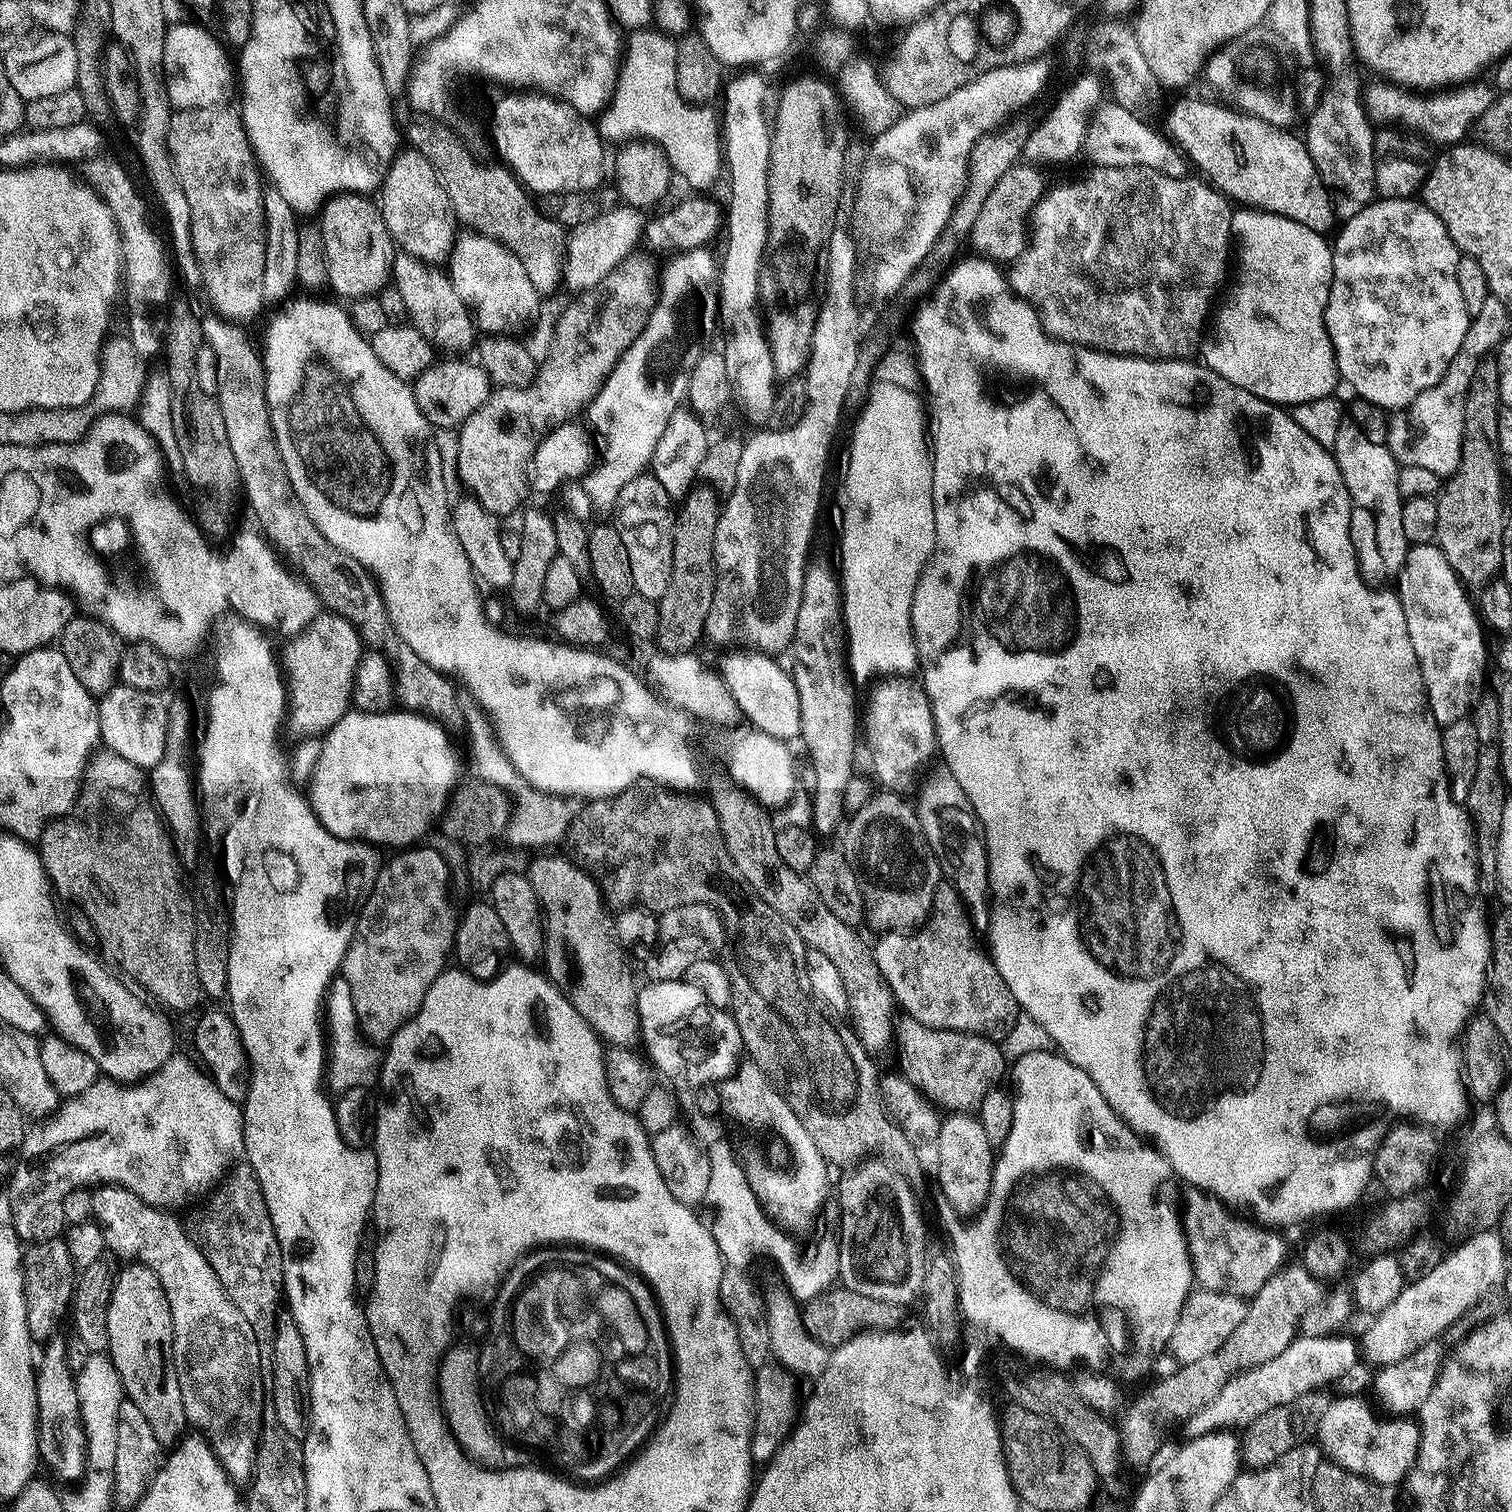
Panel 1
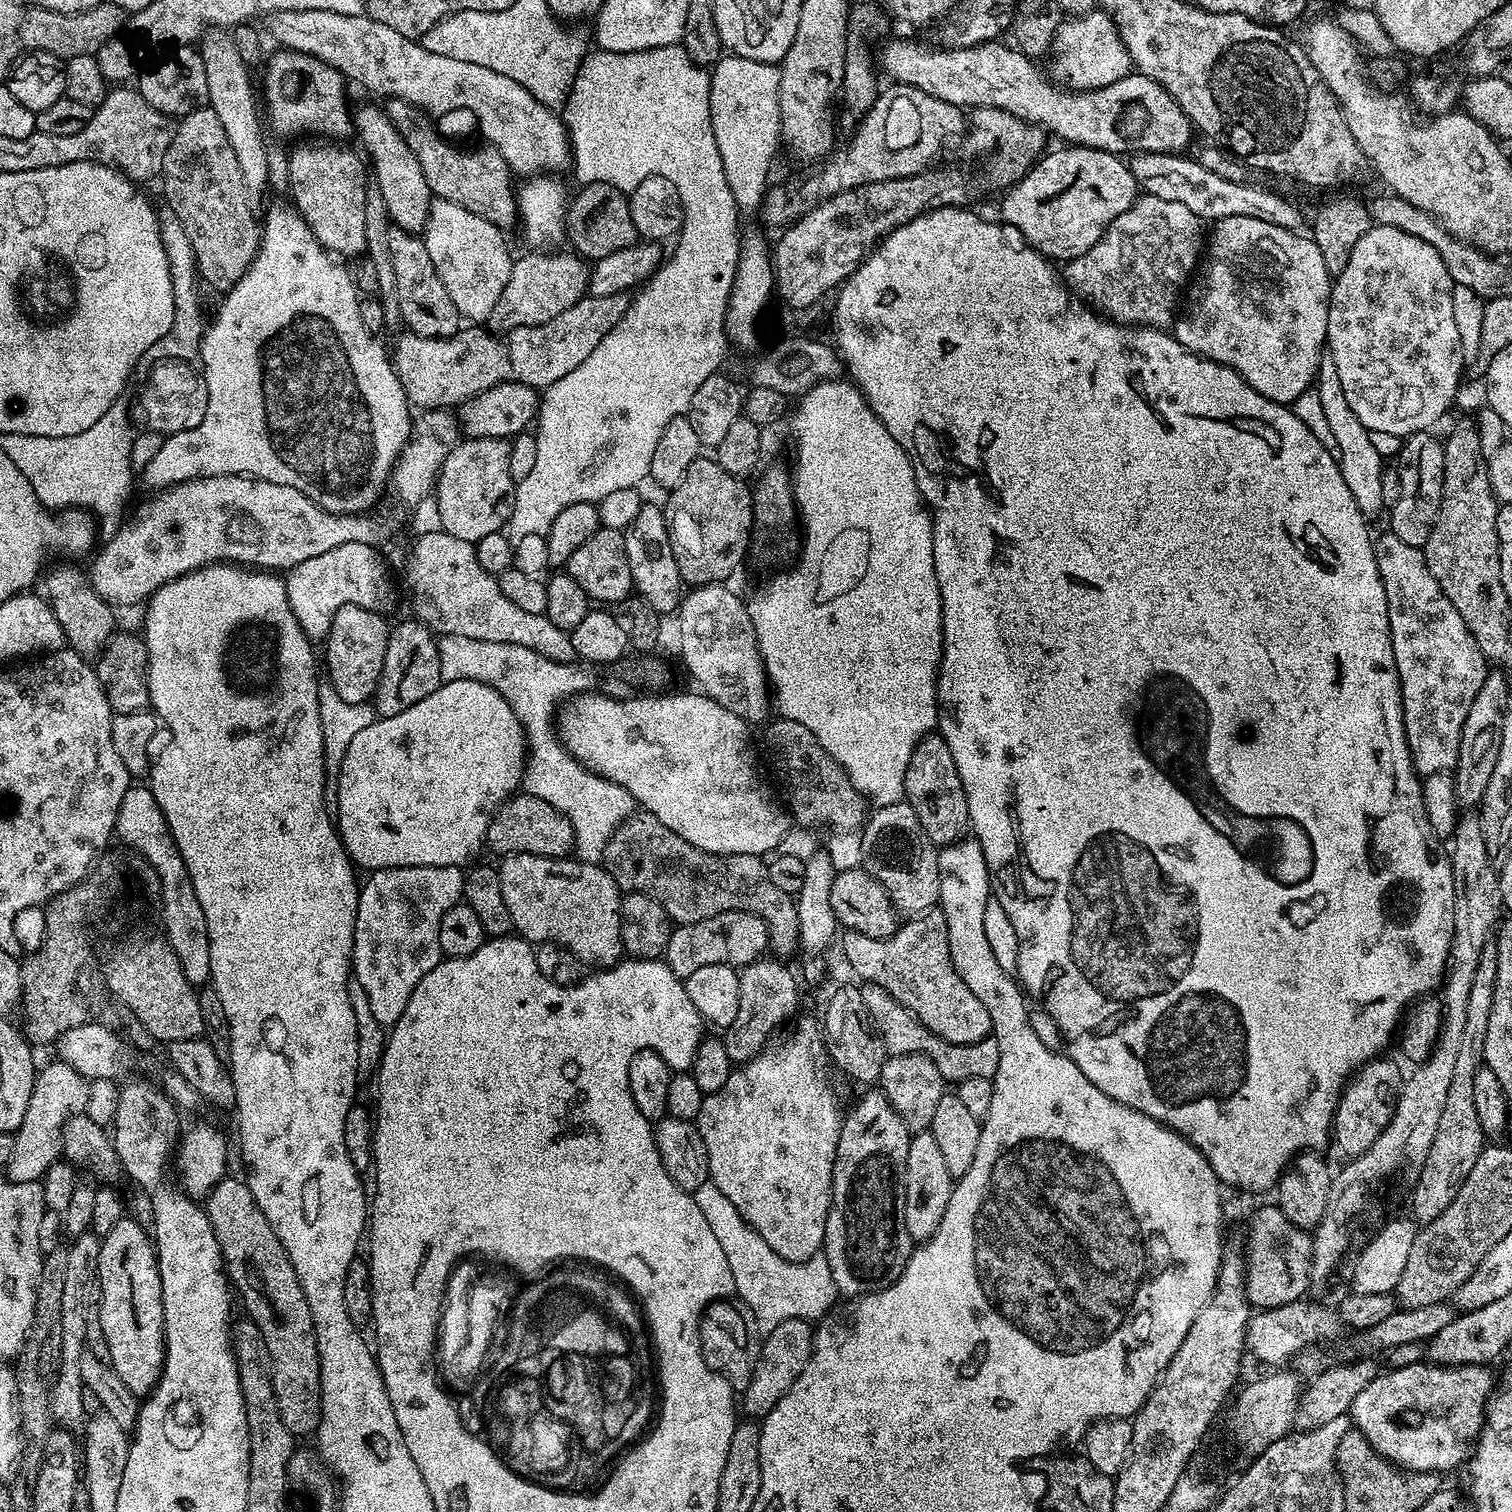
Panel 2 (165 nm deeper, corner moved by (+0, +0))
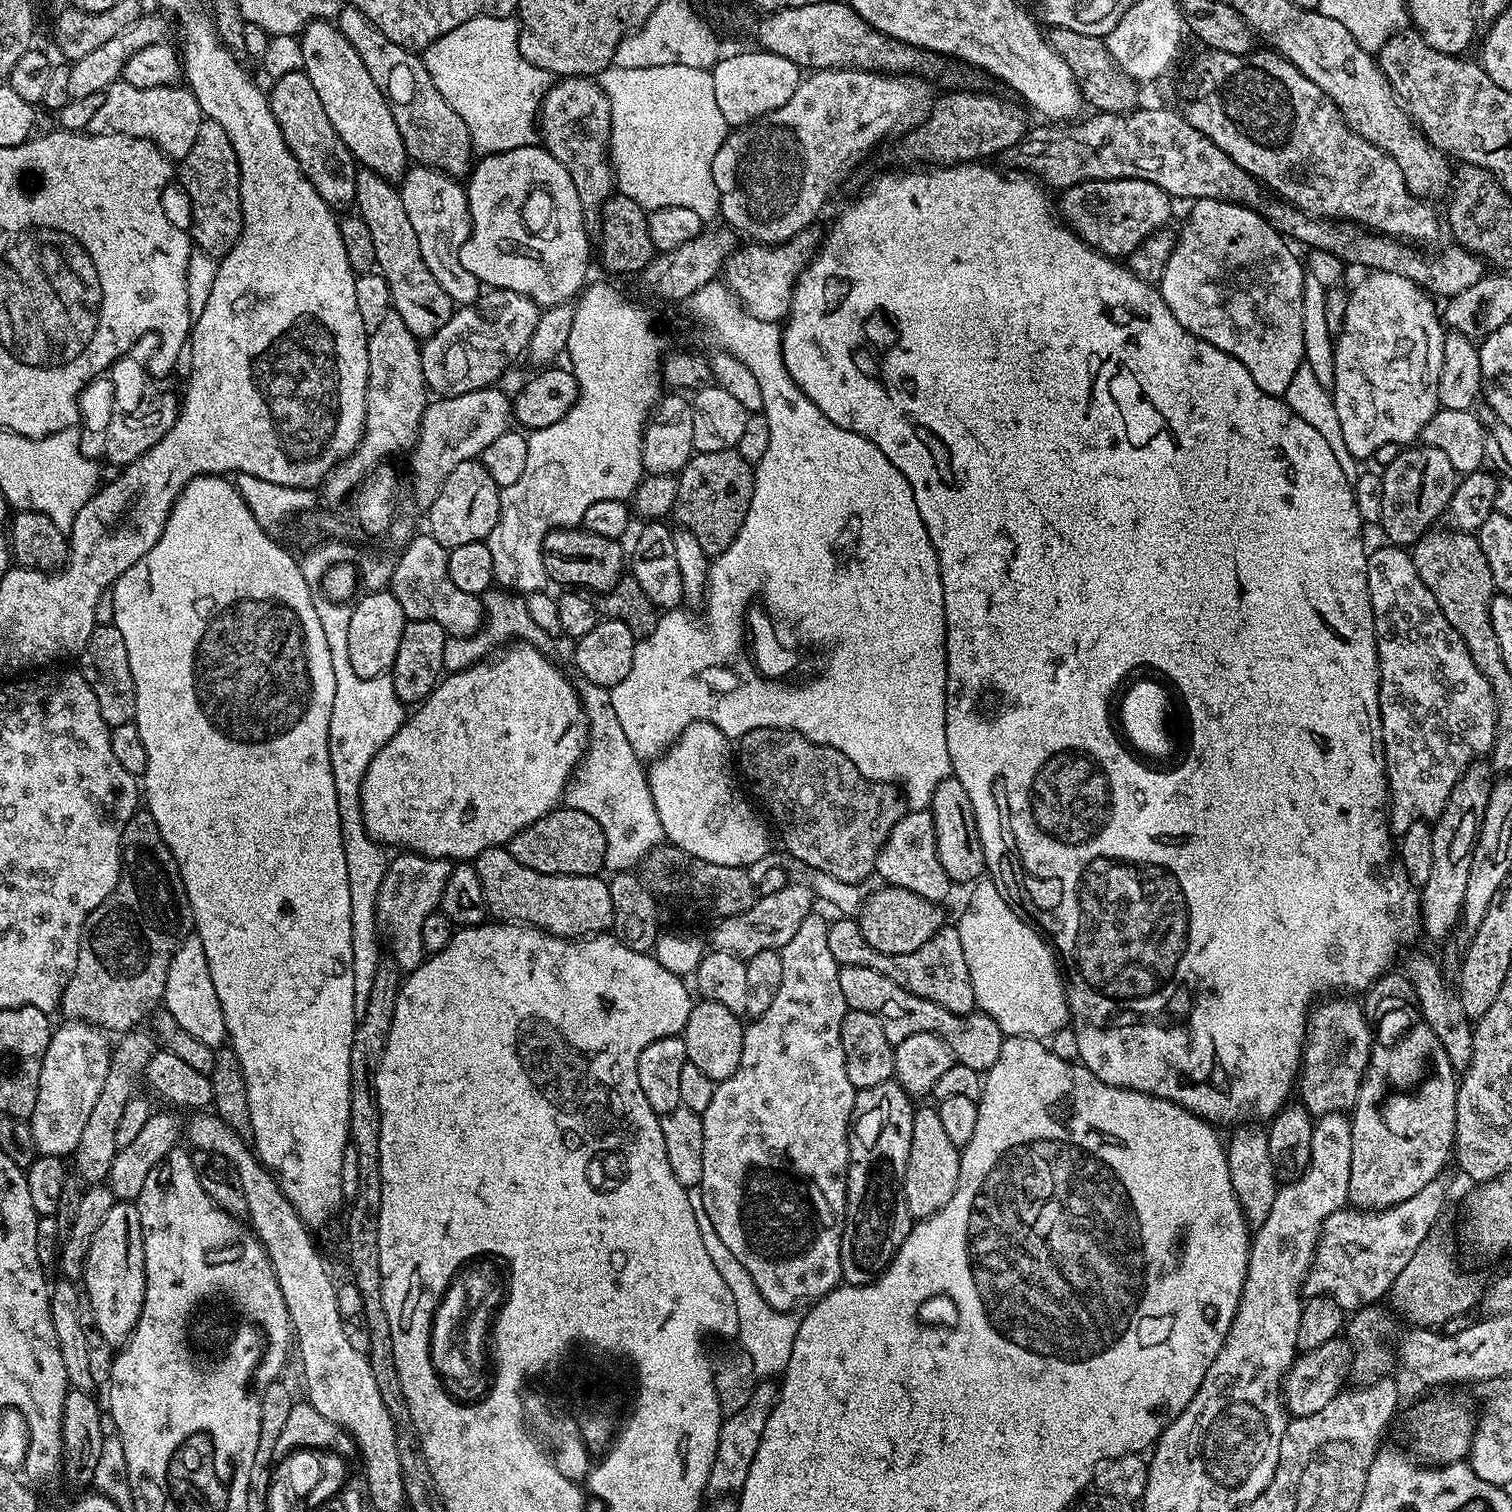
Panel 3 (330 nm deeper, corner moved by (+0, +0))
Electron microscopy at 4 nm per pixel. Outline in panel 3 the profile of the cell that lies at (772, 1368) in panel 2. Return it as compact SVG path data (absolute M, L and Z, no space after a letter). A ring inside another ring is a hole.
M772 1382L757 1383L754 1394L750 1394L750 1402L738 1410L738 1414L727 1417L720 1425L716 1457L710 1466L708 1492L713 1497L724 1498L736 1494L743 1489L746 1474L750 1474L750 1462L754 1462L754 1454L758 1454L758 1442L762 1442L762 1430L772 1413L778 1399L777 1385Z

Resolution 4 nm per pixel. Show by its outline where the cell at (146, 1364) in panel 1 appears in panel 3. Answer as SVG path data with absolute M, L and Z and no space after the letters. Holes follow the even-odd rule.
M132 1202L110 1206L102 1226L94 1234L82 1277L82 1292L90 1309L90 1320L98 1326L102 1338L113 1346L123 1346L132 1337L146 1294L144 1239L140 1210Z

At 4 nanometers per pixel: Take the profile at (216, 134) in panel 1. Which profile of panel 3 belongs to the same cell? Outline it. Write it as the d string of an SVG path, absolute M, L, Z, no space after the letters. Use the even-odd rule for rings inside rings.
M201 119L198 138L190 146L190 154L179 161L178 180L192 203L190 235L195 247L213 258L223 258L236 245L242 234L242 198L240 197L240 167L226 130L218 122Z

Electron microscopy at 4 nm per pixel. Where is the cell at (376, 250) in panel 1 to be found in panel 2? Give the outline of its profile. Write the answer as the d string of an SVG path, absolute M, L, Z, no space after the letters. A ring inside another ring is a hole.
M308 142L301 148L292 148L288 154L291 203L310 226L314 238L328 252L337 257L365 255L365 205L370 172L359 151L351 152L340 142Z

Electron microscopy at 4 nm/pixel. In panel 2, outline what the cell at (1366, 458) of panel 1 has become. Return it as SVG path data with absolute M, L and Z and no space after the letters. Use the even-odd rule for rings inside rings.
M1324 355L1320 359L1320 369L1316 375L1314 385L1319 400L1322 401L1322 411L1326 413L1326 419L1334 438L1338 442L1338 450L1335 455L1340 461L1342 478L1346 478L1346 486L1350 486L1350 494L1354 494L1354 502L1358 502L1358 510L1362 510L1365 518L1373 518L1379 512L1385 511L1382 500L1382 476L1386 467L1385 457L1374 450L1370 443L1370 432L1366 426L1362 426L1358 414L1346 402L1346 393L1342 391L1342 381L1338 378L1338 366L1334 366L1334 358Z

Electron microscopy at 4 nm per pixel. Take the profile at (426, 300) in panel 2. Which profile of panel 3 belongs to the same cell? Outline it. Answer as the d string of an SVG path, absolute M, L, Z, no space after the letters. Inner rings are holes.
M361 167L356 173L354 190L354 208L370 229L376 268L390 286L393 309L401 316L402 322L406 322L406 330L410 330L410 334L417 338L435 336L438 330L442 330L442 326L446 326L446 322L450 322L454 302L448 297L446 290L438 286L434 274L430 274L422 258L422 250L418 250L418 237L414 234L414 226L410 226L406 206L402 206L399 187L393 181L376 174L374 170Z

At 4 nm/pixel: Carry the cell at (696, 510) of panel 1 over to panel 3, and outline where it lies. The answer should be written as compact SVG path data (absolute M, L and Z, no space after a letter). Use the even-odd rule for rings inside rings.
M735 448L714 450L713 452L696 452L688 459L686 466L678 474L677 496L672 506L671 515L676 516L675 523L679 527L694 534L699 545L702 546L702 550L709 557L715 558L727 550L730 542L734 542L734 538L750 510L750 498L754 494L755 481L756 473L753 465L748 464L746 458L742 458Z

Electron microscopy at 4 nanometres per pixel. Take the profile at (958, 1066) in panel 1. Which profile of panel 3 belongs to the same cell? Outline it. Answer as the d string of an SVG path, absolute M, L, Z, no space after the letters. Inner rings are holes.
M866 966L841 967L838 983L842 985L842 998L846 998L849 1009L866 1010L866 1014L880 1017L882 1030L886 1030L886 1038L893 1046L902 1042L902 1038L910 1038L910 1034L938 1032L952 1047L957 1064L970 1066L970 1070L981 1074L987 1073L1002 1054L1002 1042L1006 1038L1004 1032L998 1022L994 1022L994 1018L985 1012L973 1010L965 1017L953 1016L940 1008L938 1002L930 1002L898 986L898 982L886 978L886 974Z

